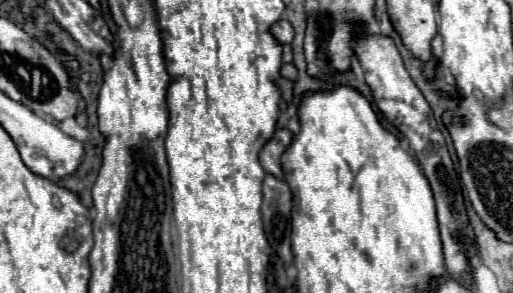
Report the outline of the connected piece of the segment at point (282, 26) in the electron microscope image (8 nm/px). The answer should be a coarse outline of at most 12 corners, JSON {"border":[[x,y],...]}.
{"border":[[285,18],[273,24],[271,32],[283,44],[291,44],[293,26]]}

